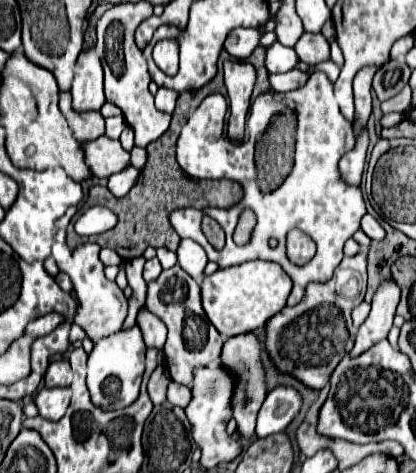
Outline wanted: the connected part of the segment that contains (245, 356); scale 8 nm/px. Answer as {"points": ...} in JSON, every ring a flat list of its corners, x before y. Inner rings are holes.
{"points":[[246,332,246,334,238,334,232,336,224,342,222,348,222,358,220,364,222,368,234,378,234,394,230,400,230,408,232,408,232,418,236,420,236,432,240,438,250,440,256,434,256,418,258,418,258,410,262,408,268,388,266,388,266,370,262,364,262,342,258,340,258,336,254,332]]}

